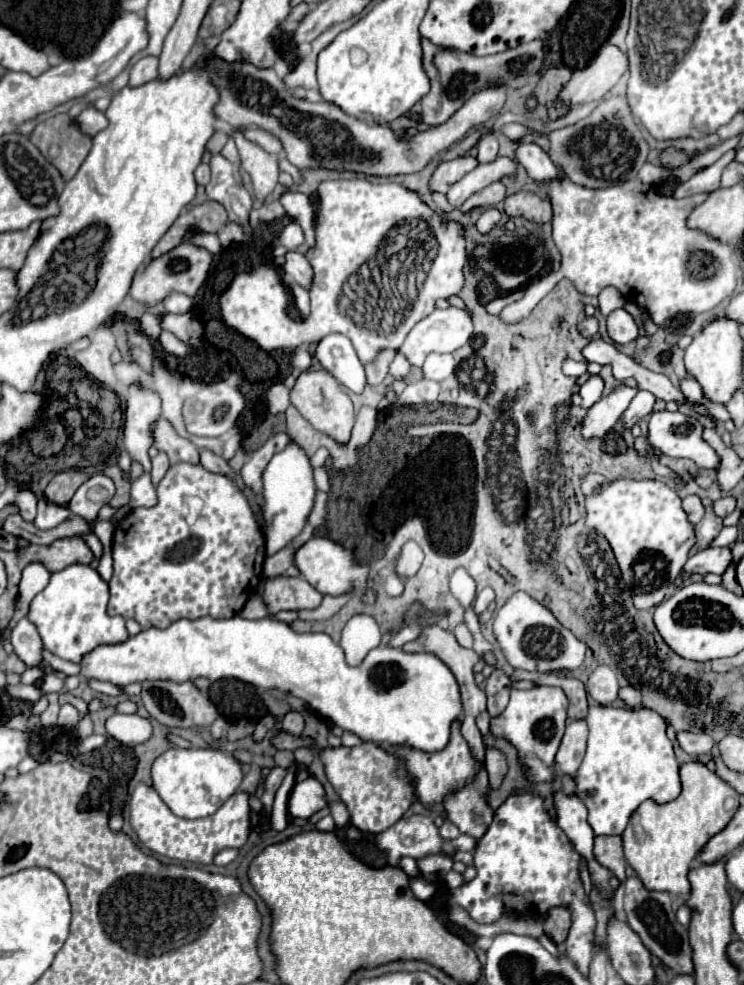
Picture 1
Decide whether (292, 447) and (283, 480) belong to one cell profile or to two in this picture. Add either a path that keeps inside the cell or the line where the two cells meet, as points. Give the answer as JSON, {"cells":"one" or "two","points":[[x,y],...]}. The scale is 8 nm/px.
{"cells":"one","points":[[289,464]]}

